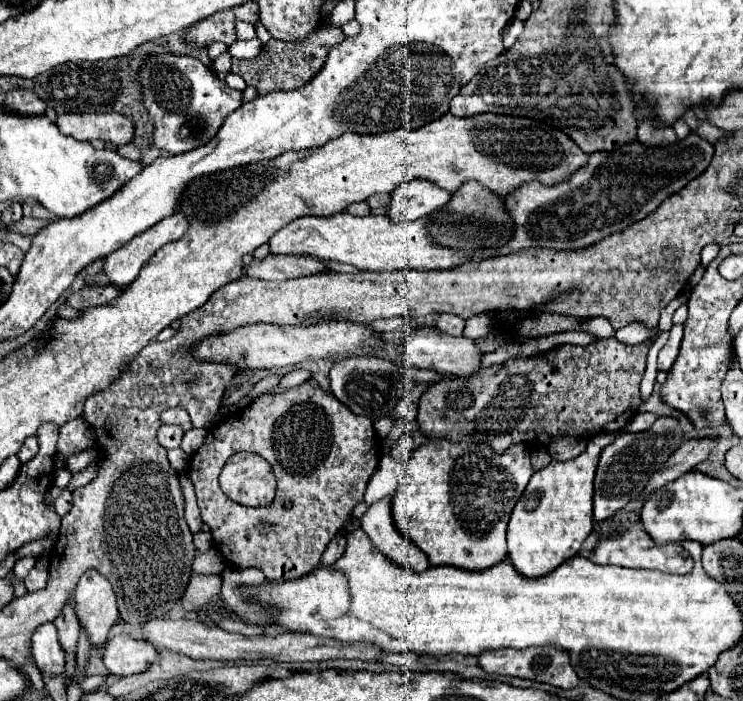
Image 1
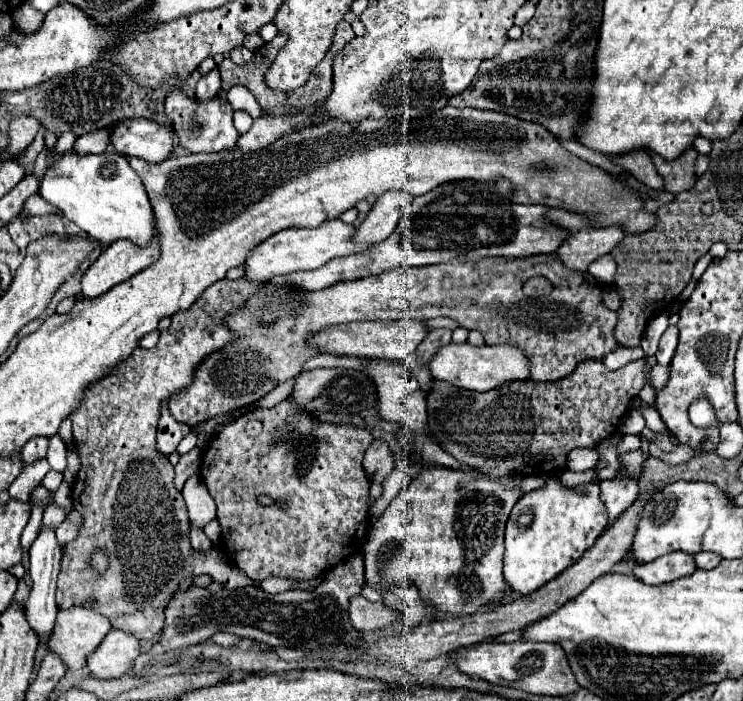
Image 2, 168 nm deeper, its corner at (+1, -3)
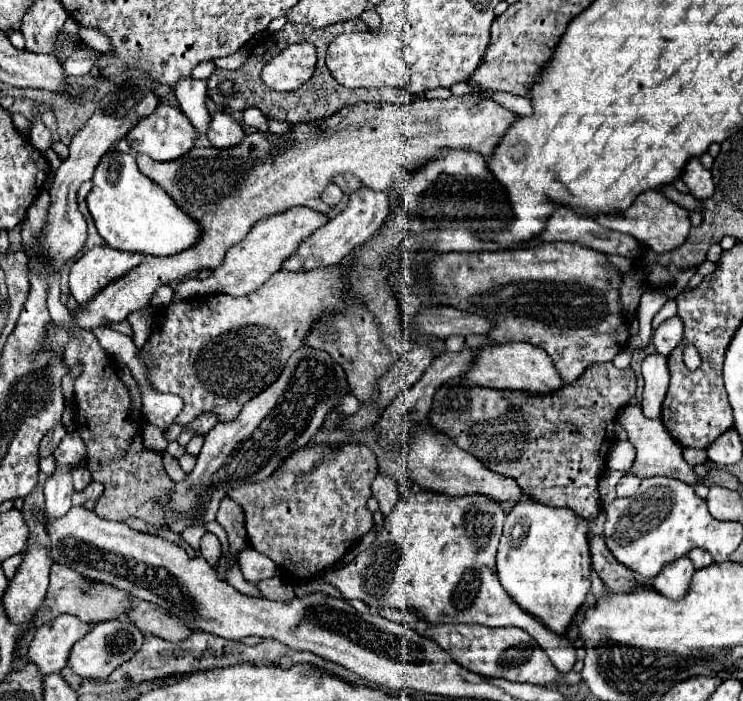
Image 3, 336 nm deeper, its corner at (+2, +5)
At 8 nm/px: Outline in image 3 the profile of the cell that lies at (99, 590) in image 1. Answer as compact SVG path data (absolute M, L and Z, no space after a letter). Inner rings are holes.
M60 614L54 622L40 626L28 648L30 662L38 664L40 672L52 674L68 666L72 646L92 630L92 624L78 620L74 614Z

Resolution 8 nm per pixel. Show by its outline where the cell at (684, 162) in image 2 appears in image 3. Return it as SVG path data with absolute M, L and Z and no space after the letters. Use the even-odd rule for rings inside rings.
M690 158L682 170L682 180L696 198L710 198L714 194L714 182L710 170L706 170L698 158Z

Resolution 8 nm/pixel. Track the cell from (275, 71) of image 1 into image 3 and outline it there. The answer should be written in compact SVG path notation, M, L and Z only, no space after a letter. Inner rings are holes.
M344 20L340 24L328 26L324 30L314 30L312 26L300 26L300 24L284 24L284 28L276 34L272 34L268 40L264 40L262 44L258 44L250 58L246 60L246 64L238 70L224 70L224 68L216 68L214 74L208 78L208 94L216 104L228 106L232 110L246 110L246 108L260 108L266 116L280 120L280 122L288 122L288 124L300 124L300 122L312 122L312 120L320 120L320 118L328 118L330 114L334 114L336 110L340 110L342 106L350 106L350 104L358 104L358 102L410 102L412 98L404 92L404 90L396 90L396 88L380 88L380 90L366 90L366 88L358 88L358 90L346 90L342 84L338 84L330 70L326 68L324 56L326 56L326 48L328 44L338 36L338 34L346 34L346 32L360 32L360 30L368 30L366 24L362 20ZM310 40L316 44L316 52L318 52L318 64L316 64L316 72L314 78L310 78L304 86L300 86L300 90L294 92L276 92L270 90L268 86L264 86L264 82L260 80L260 70L264 66L264 62L268 62L274 54L278 54L280 50L284 50L288 44L294 42L304 42ZM220 82L232 82L234 84L234 94L224 96L218 86Z

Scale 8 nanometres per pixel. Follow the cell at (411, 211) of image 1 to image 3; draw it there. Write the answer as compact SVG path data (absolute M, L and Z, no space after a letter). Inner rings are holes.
M368 188L360 192L352 192L346 208L338 216L332 216L332 220L326 226L316 230L310 242L300 246L300 250L296 250L296 254L288 258L288 262L284 262L284 270L306 272L306 270L338 264L350 250L368 242L368 238L372 238L384 226L384 220L388 218L388 214L390 214L390 200L386 192L374 192Z

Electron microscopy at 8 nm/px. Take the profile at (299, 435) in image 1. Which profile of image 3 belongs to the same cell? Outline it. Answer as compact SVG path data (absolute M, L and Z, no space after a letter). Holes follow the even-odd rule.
M346 442L344 446L310 446L294 450L266 480L244 484L240 488L228 490L228 498L234 500L244 512L244 524L248 542L254 550L268 556L280 570L308 580L318 574L318 570L332 568L340 562L348 548L352 548L366 532L372 530L374 518L366 506L370 496L370 484L378 474L378 460L374 452L362 442Z

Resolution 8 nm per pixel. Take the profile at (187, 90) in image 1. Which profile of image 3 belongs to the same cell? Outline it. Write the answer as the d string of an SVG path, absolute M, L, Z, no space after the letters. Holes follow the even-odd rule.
M214 112L208 126L208 140L216 148L228 148L240 144L244 138L242 126L228 112Z

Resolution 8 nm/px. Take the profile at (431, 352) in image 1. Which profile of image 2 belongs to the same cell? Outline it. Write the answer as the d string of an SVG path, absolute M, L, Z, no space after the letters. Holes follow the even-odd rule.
M467 342L447 344L439 348L429 364L429 370L437 380L475 392L487 392L513 380L529 380L529 360L521 354L521 350L515 350L515 346L471 346Z

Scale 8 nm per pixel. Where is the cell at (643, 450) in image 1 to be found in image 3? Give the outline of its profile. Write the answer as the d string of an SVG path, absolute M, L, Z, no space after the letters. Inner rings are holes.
M622 478L616 486L616 494L618 494L618 498L628 498L628 496L636 494L638 486L640 486L638 478Z

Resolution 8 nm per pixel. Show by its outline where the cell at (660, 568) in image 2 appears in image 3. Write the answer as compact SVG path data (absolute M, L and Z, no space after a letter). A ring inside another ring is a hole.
M688 556L684 558L678 558L670 564L666 564L658 576L652 578L656 590L660 590L666 598L682 598L684 596L684 588L688 588L688 582L694 574L694 566L692 566L692 560Z

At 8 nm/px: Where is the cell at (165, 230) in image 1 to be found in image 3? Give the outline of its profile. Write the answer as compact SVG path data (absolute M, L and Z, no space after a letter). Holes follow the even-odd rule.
M96 246L86 252L70 270L70 294L78 304L86 304L96 292L118 280L144 260L144 254Z

